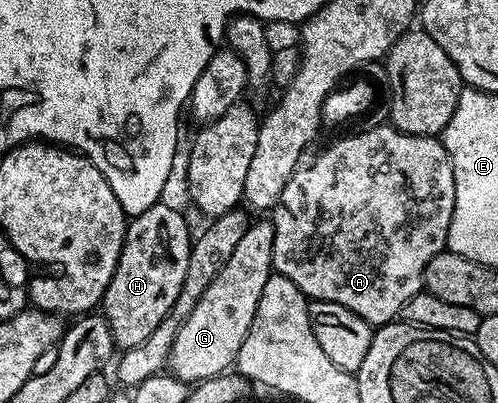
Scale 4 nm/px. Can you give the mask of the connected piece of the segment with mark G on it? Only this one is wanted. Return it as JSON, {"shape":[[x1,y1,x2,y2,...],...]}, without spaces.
{"shape":[[253,220,248,226,246,235,242,235,238,247,234,247,234,255,226,259,226,267,218,271,218,275,206,287,202,299,190,311,190,315,180,325,178,335,172,344,172,350,168,356,167,368,180,381,192,381,199,383,216,377,219,373,231,370,236,363,236,356,246,339,246,335,252,326,254,311,258,311,258,299,262,299,262,287,266,287,266,279,273,276,272,252,274,251,274,227,271,220]]}

